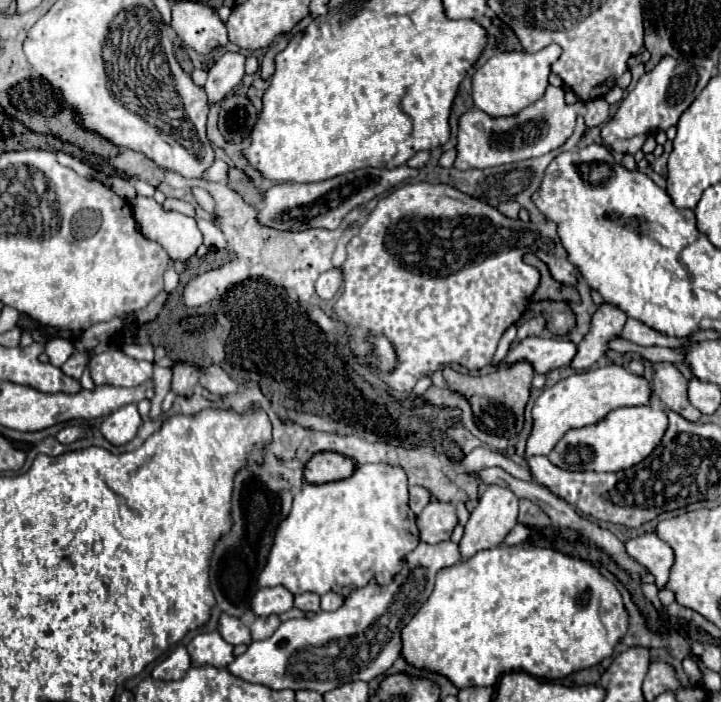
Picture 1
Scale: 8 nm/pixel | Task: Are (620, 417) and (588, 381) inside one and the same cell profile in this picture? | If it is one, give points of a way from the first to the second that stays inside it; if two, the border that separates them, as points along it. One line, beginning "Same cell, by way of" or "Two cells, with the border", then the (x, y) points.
Two cells, with the border (548, 456), (549, 452), (557, 445), (557, 442), (569, 430), (595, 424), (595, 422), (602, 420), (615, 408), (650, 405), (652, 403)

